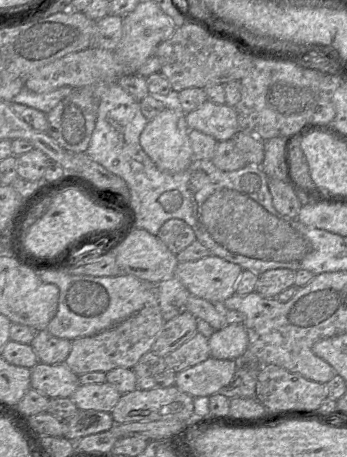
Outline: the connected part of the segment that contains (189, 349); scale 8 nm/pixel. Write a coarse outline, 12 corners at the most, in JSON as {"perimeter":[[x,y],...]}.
{"perimeter":[[197,332],[163,358],[178,373],[210,356],[208,338]]}

